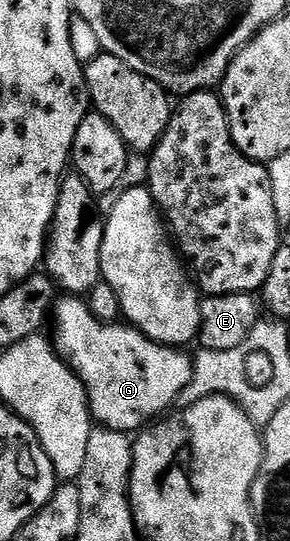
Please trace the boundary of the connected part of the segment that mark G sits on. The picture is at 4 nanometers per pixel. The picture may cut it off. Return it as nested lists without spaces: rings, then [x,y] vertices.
[[[72,294],[62,295],[54,303],[51,328],[52,324],[51,343],[83,382],[90,413],[100,427],[130,434],[144,429],[154,418],[174,407],[173,400],[175,404],[175,397],[193,377],[194,357],[185,353],[188,351],[156,344],[125,322],[105,324],[91,314],[84,299]]]

